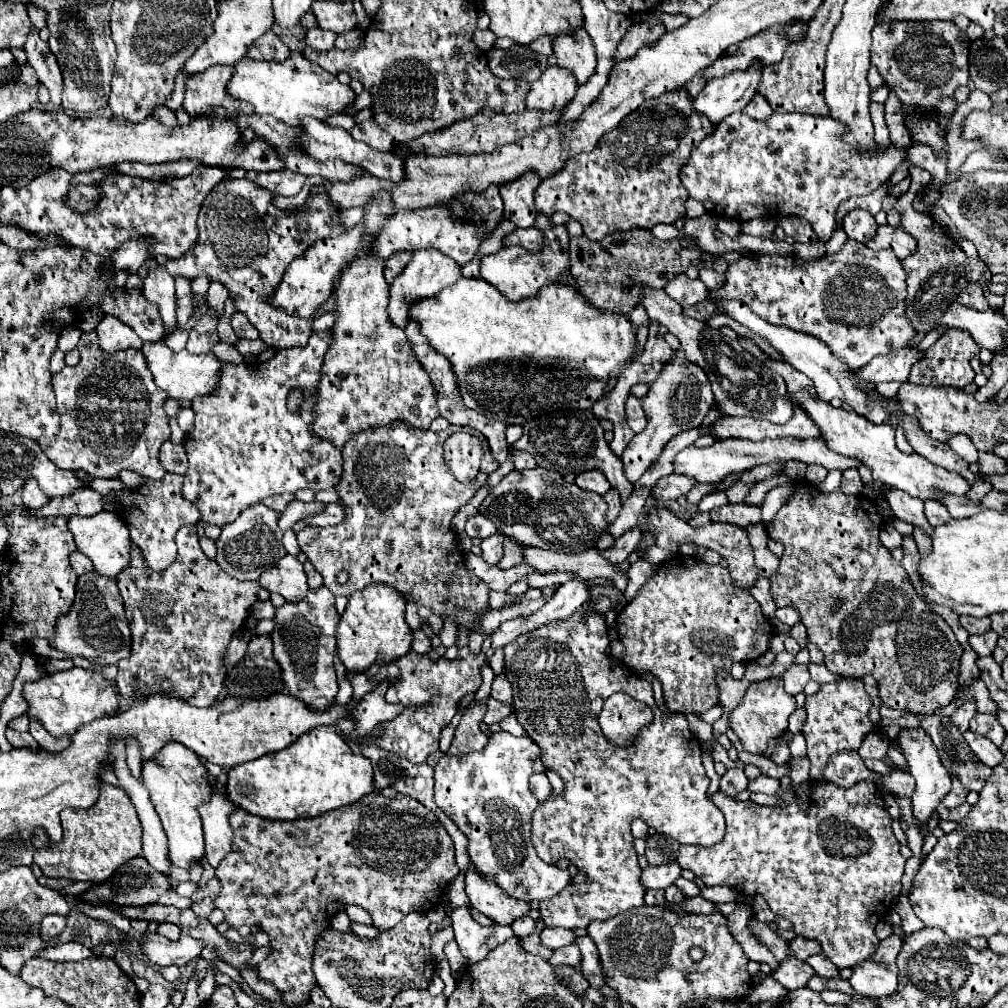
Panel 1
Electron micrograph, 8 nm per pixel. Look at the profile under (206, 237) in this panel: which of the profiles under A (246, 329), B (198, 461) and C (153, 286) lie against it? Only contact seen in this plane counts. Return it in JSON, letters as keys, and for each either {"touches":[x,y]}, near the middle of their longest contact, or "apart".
{"A":{"touches":[250,322]},"B":{"touches":[297,346]},"C":{"touches":[168,271]}}

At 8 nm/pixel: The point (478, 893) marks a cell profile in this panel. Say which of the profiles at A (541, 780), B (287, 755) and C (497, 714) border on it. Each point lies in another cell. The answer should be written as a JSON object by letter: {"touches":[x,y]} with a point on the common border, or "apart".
{"A":"apart","B":"apart","C":"apart"}

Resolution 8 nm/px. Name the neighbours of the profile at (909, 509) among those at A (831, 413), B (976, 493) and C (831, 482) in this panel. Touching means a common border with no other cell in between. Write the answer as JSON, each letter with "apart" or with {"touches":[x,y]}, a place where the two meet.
{"A":{"touches":[906,492]},"B":"apart","C":"apart"}

